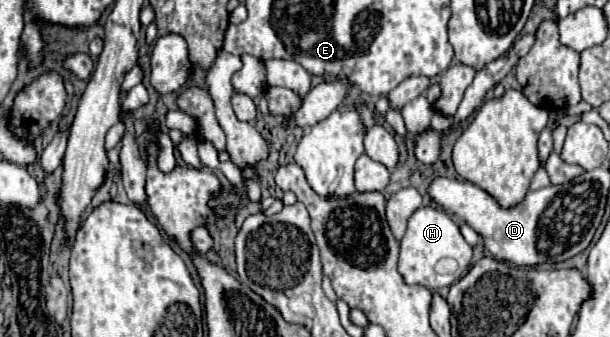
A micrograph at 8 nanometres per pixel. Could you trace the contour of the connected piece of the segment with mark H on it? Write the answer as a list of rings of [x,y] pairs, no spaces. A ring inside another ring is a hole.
[[[426,206],[426,208],[418,208],[410,216],[408,230],[400,242],[400,262],[398,262],[398,272],[406,284],[418,284],[428,290],[450,286],[468,270],[470,260],[472,260],[472,246],[462,238],[458,224],[444,210]],[[440,258],[456,260],[458,270],[454,274],[438,274],[436,264]]]

